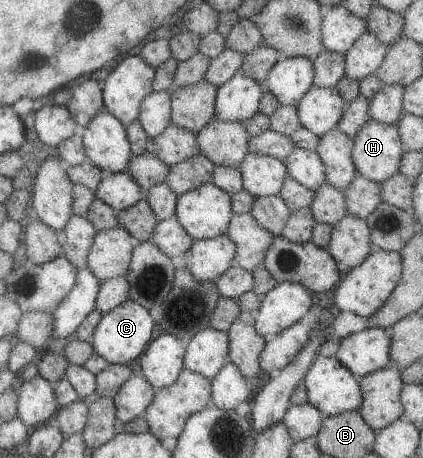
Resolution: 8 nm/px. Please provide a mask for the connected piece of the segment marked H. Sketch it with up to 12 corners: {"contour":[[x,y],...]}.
{"contour":[[369,120],[352,139],[356,174],[380,184],[405,151],[396,125]]}

